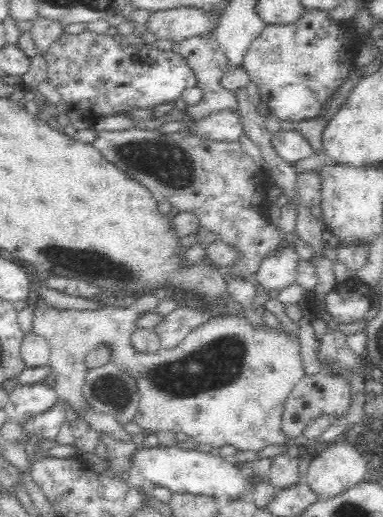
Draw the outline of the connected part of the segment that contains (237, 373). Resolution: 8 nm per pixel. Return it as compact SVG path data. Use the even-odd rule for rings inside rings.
M152 294L138 295L136 301L128 307L119 307L111 300L108 304L98 305L94 309L56 309L41 303L33 317L30 331L48 340L51 349L49 367L53 372L52 385L59 399L66 399L76 411L86 406L80 392L87 370L82 361L89 351L104 346L110 354L108 362L124 370L124 373L136 382L139 402L134 421L140 427L155 432L182 432L198 443L219 448L234 445L238 450L249 449L254 452L268 445L284 446L293 443L293 438L284 433L282 422L288 396L296 383L306 375L302 367L297 335L278 328L256 329L239 313L224 312L193 329L172 349L152 353L136 351L131 335L137 328L137 320L153 312L161 297L152 297Z

